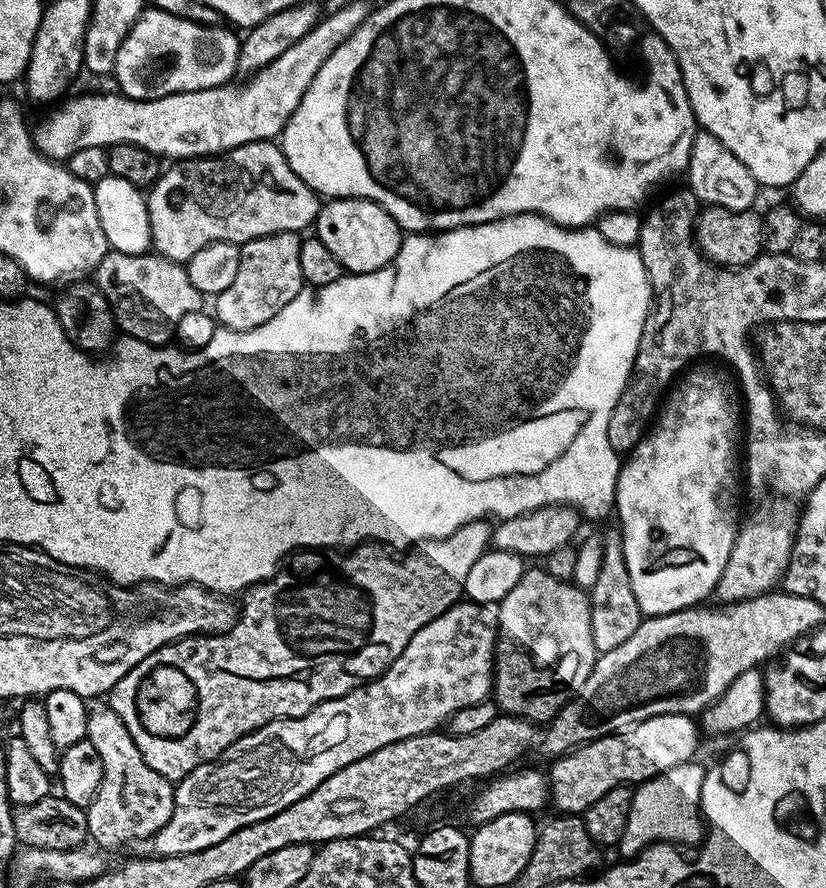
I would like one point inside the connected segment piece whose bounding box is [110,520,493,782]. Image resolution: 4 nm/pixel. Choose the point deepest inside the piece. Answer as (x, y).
(320, 628)

